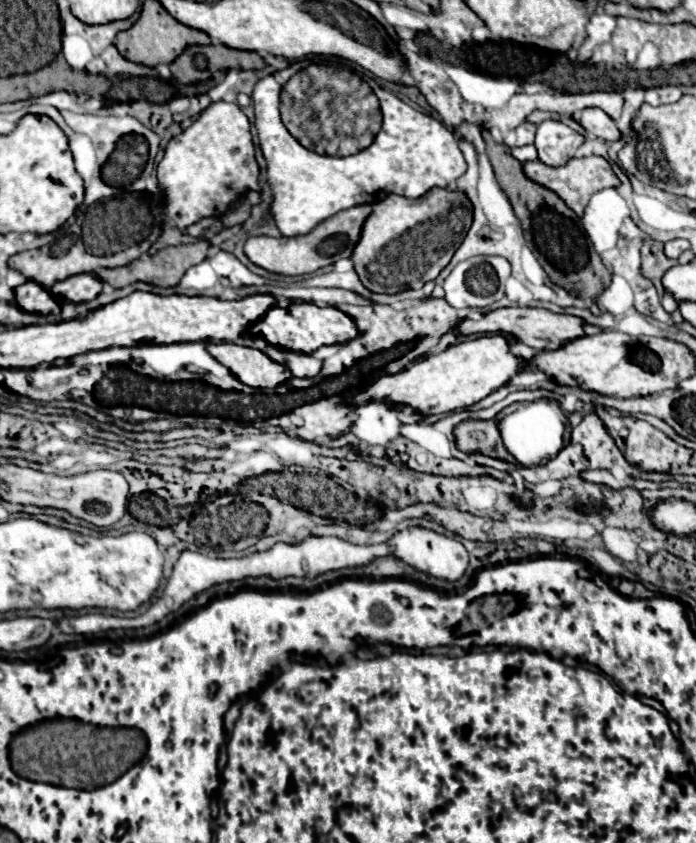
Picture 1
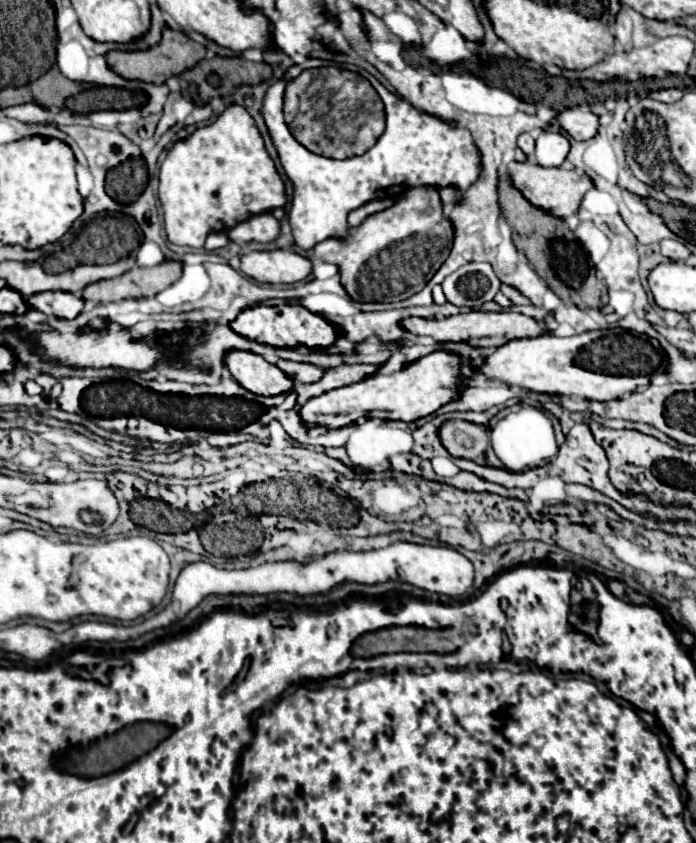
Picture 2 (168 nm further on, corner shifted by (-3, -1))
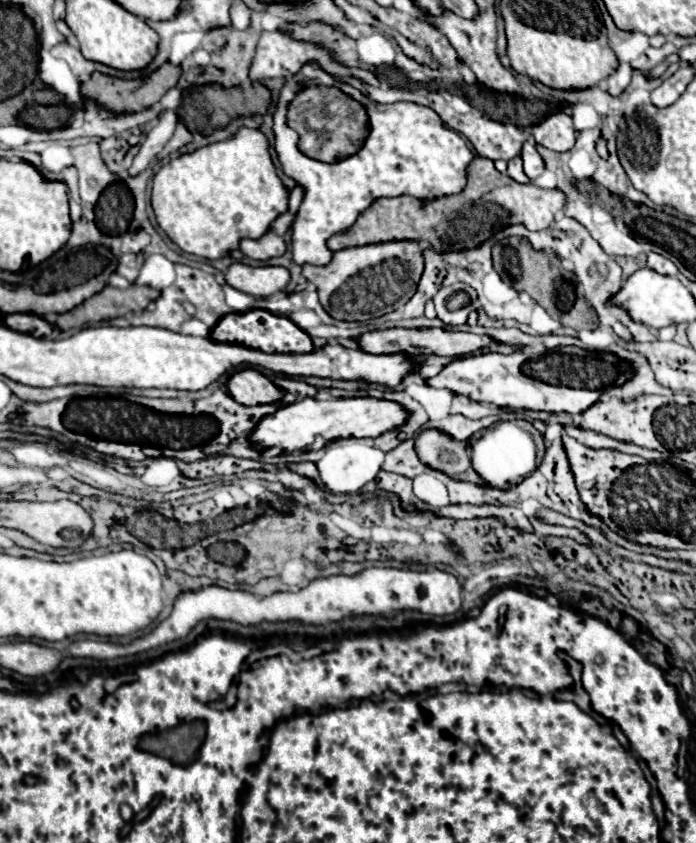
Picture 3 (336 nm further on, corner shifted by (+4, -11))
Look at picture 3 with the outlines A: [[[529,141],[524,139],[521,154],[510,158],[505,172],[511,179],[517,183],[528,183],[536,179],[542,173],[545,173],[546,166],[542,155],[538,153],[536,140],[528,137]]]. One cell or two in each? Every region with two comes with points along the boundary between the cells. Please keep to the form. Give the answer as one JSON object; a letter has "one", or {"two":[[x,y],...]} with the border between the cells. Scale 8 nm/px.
{"A":{"two":[[521,154],[523,172],[530,180]]}}

